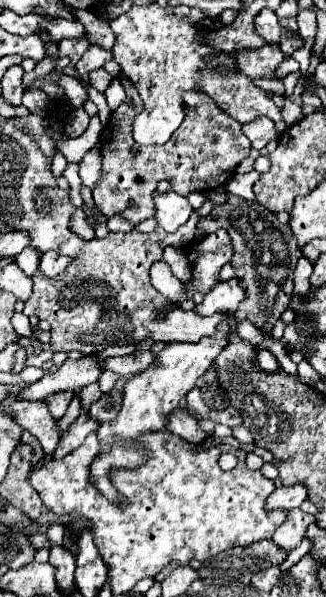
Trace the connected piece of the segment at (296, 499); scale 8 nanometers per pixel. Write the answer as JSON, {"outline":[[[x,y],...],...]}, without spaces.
{"outline":[[[304,484],[282,486],[282,488],[276,488],[276,490],[268,496],[268,508],[292,510],[292,508],[298,508],[306,498],[308,498],[308,490],[306,490]]]}

